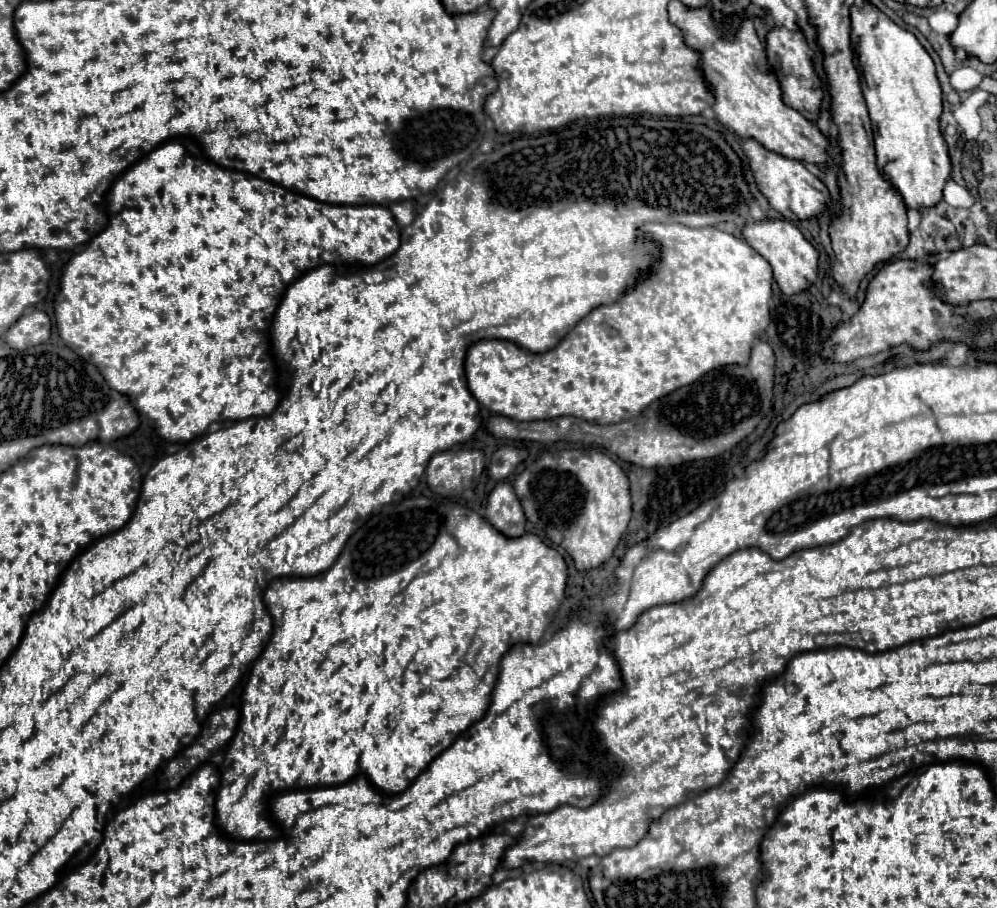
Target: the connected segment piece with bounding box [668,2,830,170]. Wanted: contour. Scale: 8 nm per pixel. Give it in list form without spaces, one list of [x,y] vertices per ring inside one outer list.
[[[670,2],[668,12],[670,22],[684,32],[688,46],[702,54],[704,78],[716,96],[716,104],[712,106],[716,118],[722,124],[730,126],[744,140],[752,138],[760,142],[766,150],[826,170],[830,160],[830,140],[820,132],[820,128],[812,120],[802,116],[792,106],[784,104],[780,82],[768,64],[764,44],[760,42],[752,22],[742,22],[736,38],[728,42],[720,38],[720,32],[714,28],[714,20],[708,10],[686,10],[682,2]]]

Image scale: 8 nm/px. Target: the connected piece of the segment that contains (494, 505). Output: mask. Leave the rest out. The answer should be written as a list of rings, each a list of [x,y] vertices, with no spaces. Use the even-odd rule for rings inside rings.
[[[506,482],[498,484],[496,490],[490,492],[484,516],[498,532],[502,532],[508,538],[520,538],[524,534],[526,518],[522,506],[512,486]]]

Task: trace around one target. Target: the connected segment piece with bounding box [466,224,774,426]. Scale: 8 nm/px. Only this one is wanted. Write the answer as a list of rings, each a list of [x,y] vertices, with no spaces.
[[[644,224],[644,232],[650,234],[656,242],[662,244],[660,250],[660,260],[654,266],[654,272],[650,278],[644,282],[636,284],[630,292],[626,292],[618,302],[608,304],[608,306],[598,306],[594,308],[588,316],[584,316],[564,338],[562,342],[544,352],[544,354],[530,354],[522,348],[518,348],[512,342],[506,340],[480,340],[474,346],[470,346],[466,354],[466,378],[468,378],[468,388],[472,396],[490,412],[514,418],[514,420],[546,420],[546,418],[558,418],[558,416],[578,416],[588,422],[598,422],[600,426],[612,424],[612,422],[622,422],[626,418],[638,418],[646,406],[656,402],[658,398],[664,398],[666,394],[694,384],[702,374],[708,374],[710,370],[716,370],[718,366],[728,366],[728,364],[738,364],[746,366],[750,362],[750,350],[758,334],[762,334],[768,324],[770,324],[770,298],[772,298],[772,266],[742,238],[736,238],[728,232],[722,232],[718,228],[688,228],[682,224]]]

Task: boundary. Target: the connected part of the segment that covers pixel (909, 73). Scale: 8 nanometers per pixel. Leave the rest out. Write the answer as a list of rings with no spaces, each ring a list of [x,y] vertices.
[[[854,4],[850,8],[850,20],[856,42],[854,66],[860,72],[862,92],[874,124],[877,167],[908,208],[922,210],[936,206],[952,176],[952,162],[948,144],[940,132],[942,88],[934,62],[912,32],[894,24],[874,4]]]

